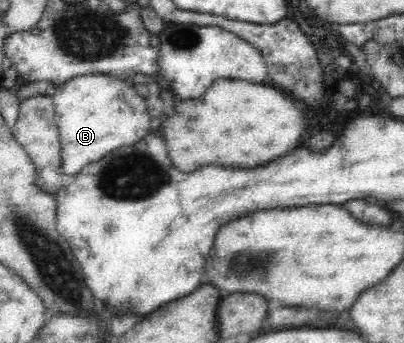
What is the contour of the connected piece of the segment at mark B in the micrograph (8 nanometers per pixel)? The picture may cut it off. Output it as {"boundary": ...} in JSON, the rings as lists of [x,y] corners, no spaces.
{"boundary":[[[89,74],[69,79],[56,87],[52,97],[66,179],[75,177],[87,163],[102,159],[109,151],[137,143],[151,128],[145,98],[127,86],[125,80],[110,75]]]}

